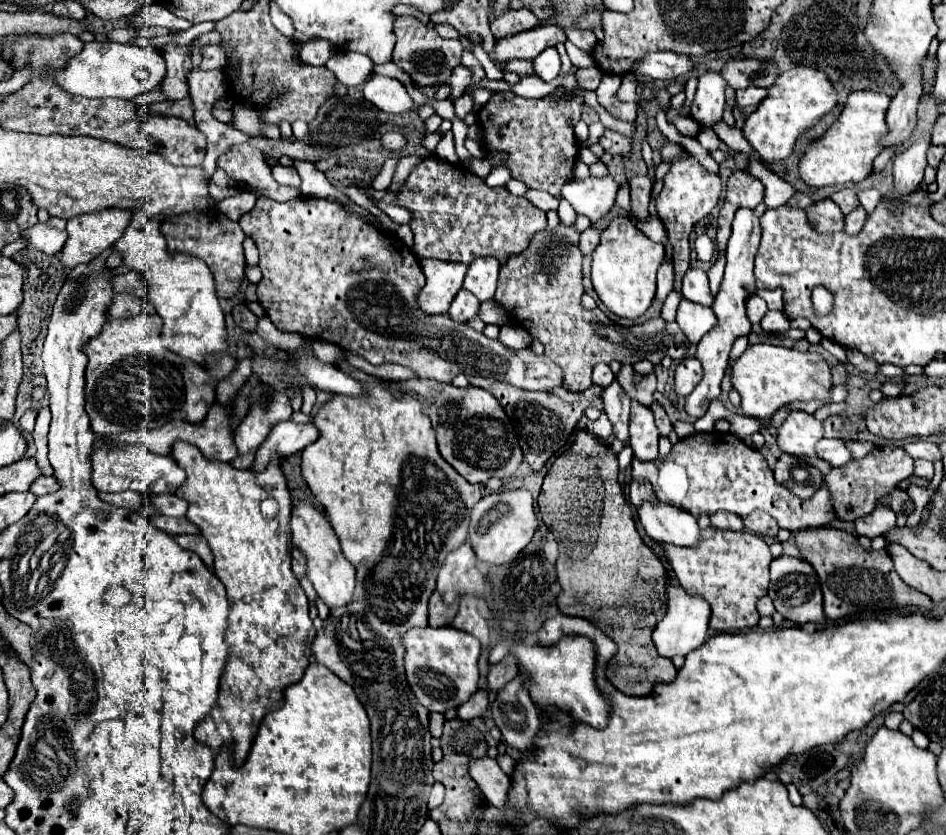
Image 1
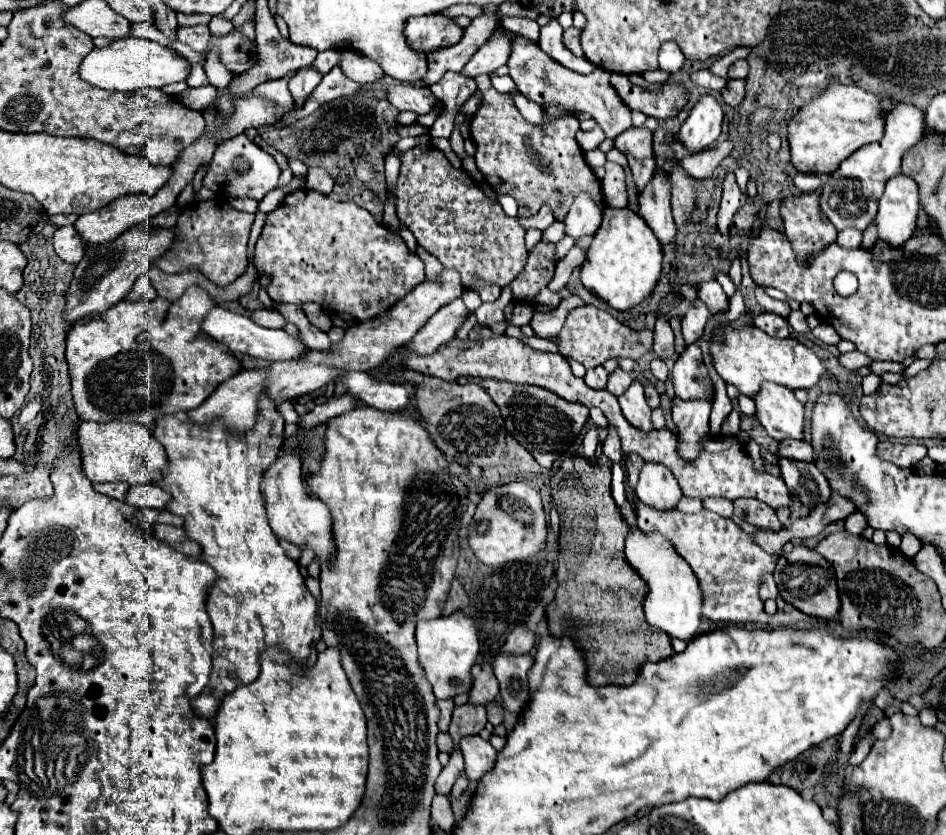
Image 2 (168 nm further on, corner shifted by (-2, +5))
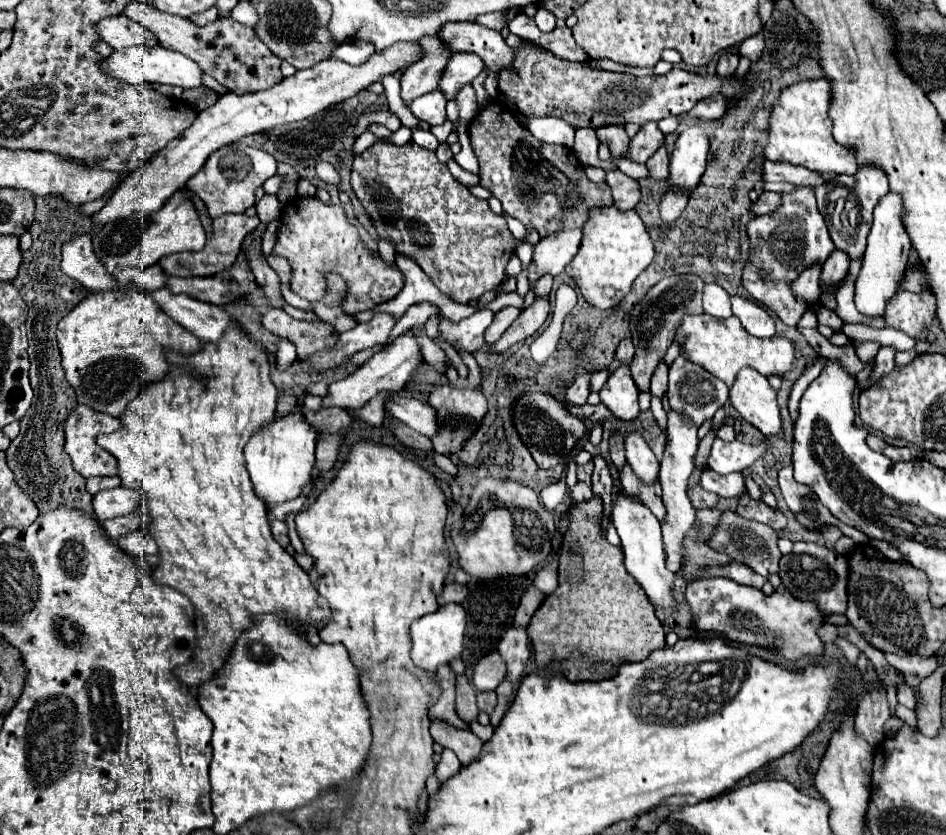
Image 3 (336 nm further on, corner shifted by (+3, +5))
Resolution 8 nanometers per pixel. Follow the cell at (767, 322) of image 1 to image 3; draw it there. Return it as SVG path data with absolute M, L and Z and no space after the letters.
M739 296L731 298L731 306L733 306L733 314L741 320L743 328L759 338L767 338L775 334L775 322L769 316L767 310L763 310L761 306L757 306L753 300L745 300Z

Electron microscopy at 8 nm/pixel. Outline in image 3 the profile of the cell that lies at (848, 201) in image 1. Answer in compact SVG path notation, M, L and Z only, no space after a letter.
M865 166L865 168L859 168L859 172L855 176L845 176L845 174L835 176L831 180L827 180L823 186L817 186L815 190L817 190L819 212L823 214L827 226L829 226L829 234L831 234L835 248L845 248L845 252L849 252L851 260L861 258L865 252L869 224L873 222L873 208L877 206L881 196L885 196L889 192L885 172L879 168Z

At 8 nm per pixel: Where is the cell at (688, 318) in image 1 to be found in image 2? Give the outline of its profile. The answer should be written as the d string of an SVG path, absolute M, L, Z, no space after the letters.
M694 300L690 310L686 312L686 316L682 318L682 334L684 334L686 344L692 344L694 340L704 336L704 330L706 330L710 316L712 314L706 308L706 304L702 304L700 300Z

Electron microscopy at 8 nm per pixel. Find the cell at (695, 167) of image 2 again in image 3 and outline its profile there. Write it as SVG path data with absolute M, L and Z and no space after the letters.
M675 190L667 192L663 196L661 204L659 204L659 216L661 216L661 220L667 222L667 224L675 222L681 216L681 212L685 210L687 200L689 200L687 194L681 194L681 192L675 192Z

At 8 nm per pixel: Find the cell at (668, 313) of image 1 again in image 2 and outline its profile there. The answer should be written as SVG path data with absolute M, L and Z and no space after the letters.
M658 318L654 326L654 352L658 358L668 360L674 356L674 332L666 318Z

